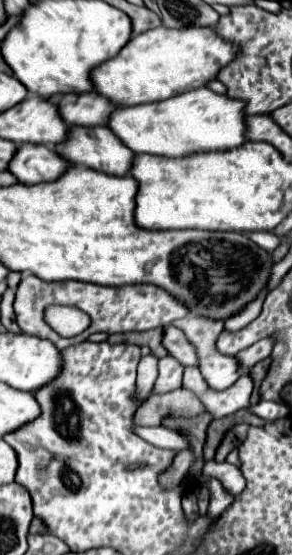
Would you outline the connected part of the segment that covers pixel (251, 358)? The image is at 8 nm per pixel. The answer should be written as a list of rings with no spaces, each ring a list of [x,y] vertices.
[[[264,337],[262,341],[256,341],[254,345],[242,349],[236,357],[240,359],[240,363],[242,363],[244,367],[250,369],[250,367],[254,367],[258,361],[266,359],[266,357],[272,353],[272,347],[274,347],[274,337]]]

